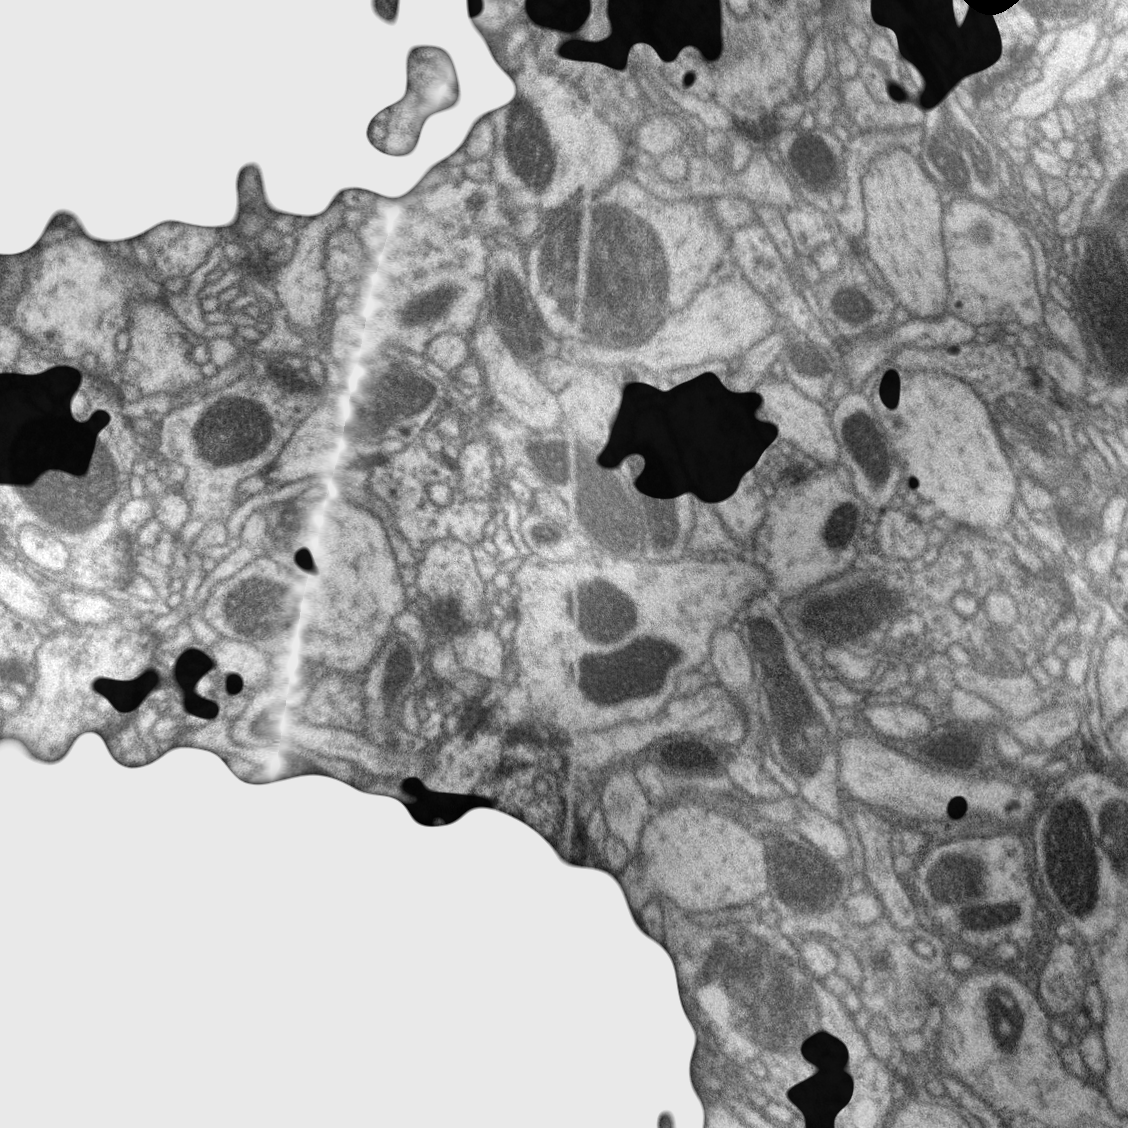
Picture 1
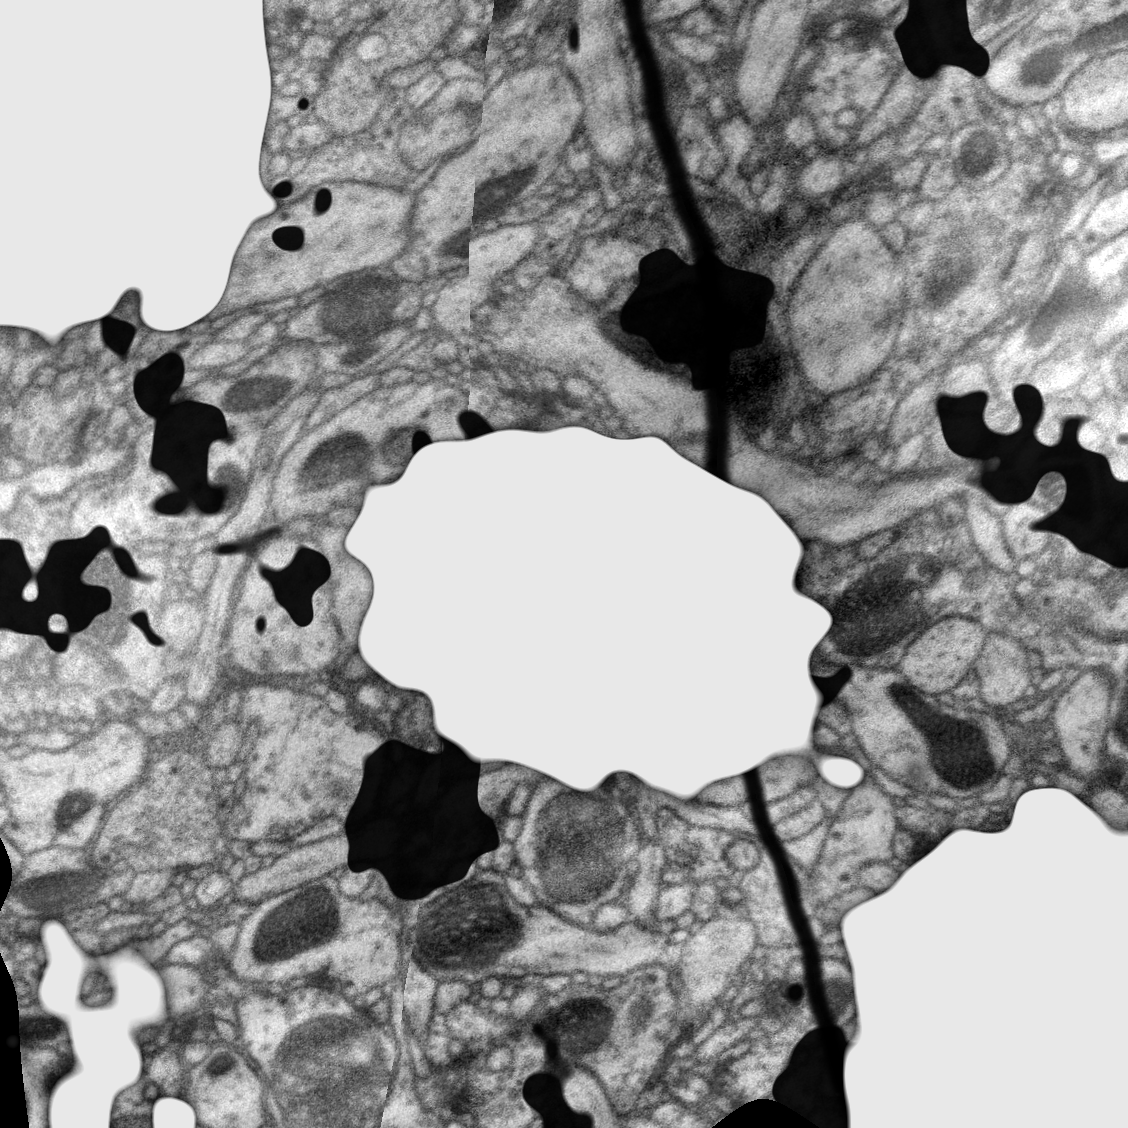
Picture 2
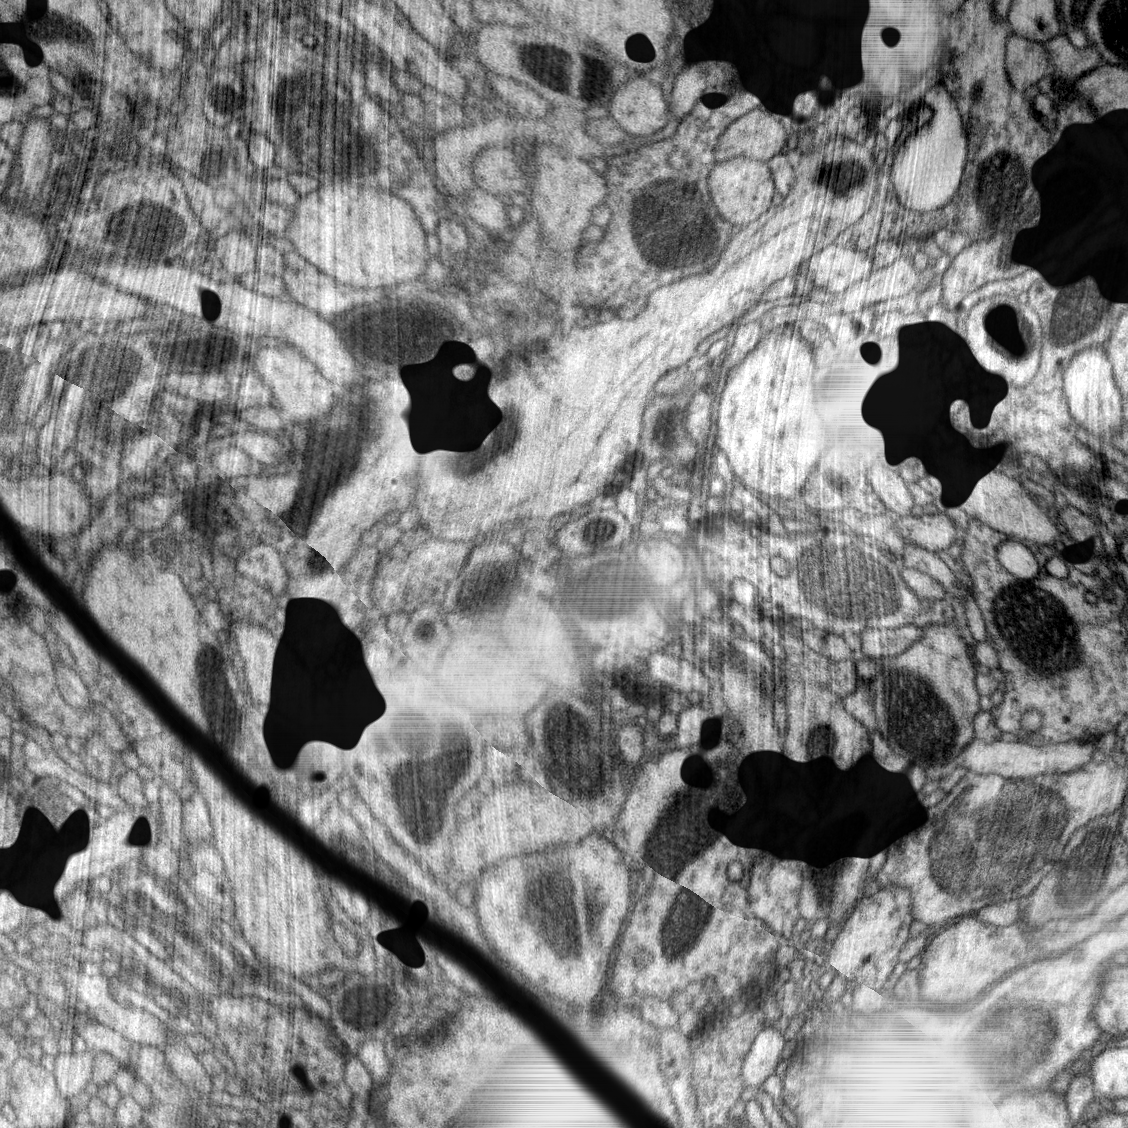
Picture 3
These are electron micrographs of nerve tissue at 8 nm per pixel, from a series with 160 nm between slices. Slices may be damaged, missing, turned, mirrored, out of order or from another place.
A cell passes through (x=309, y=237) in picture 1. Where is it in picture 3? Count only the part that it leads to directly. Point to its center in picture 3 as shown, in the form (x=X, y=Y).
(x=825, y=740)

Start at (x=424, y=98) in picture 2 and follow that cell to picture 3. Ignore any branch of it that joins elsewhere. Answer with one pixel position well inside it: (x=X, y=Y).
(x=83, y=654)

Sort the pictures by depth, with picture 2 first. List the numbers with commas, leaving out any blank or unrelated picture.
2, 3, 1

